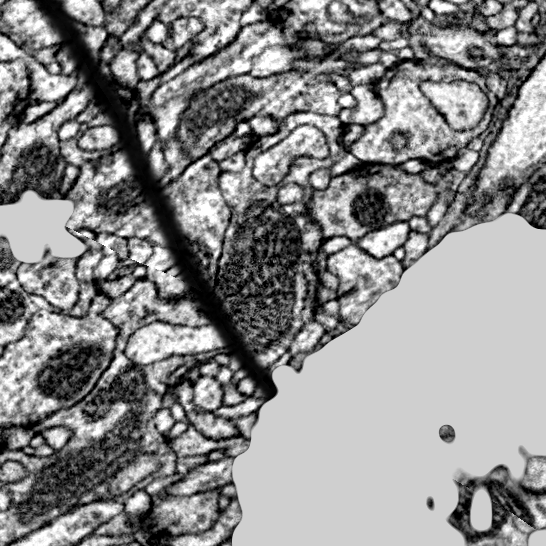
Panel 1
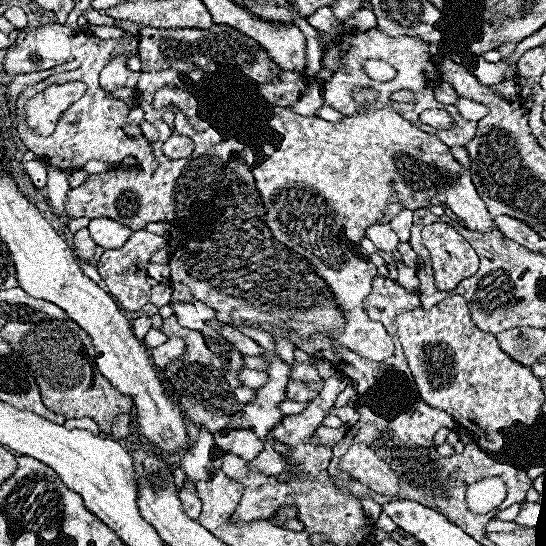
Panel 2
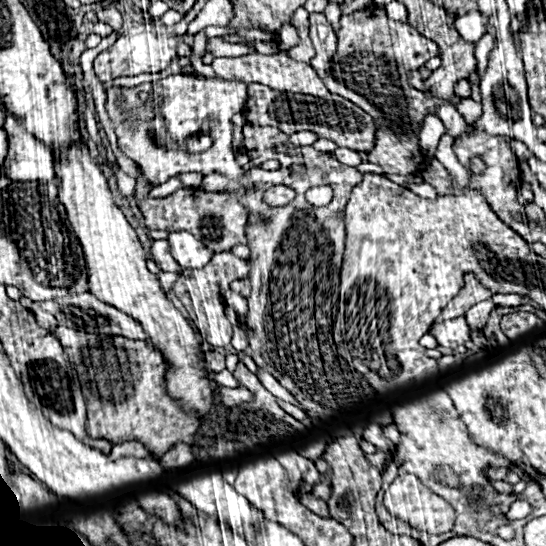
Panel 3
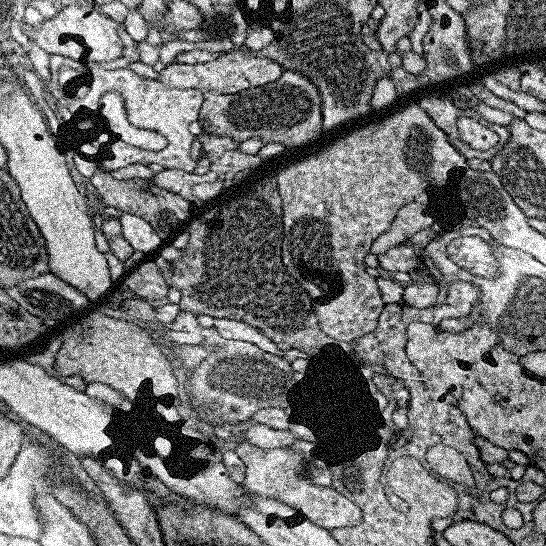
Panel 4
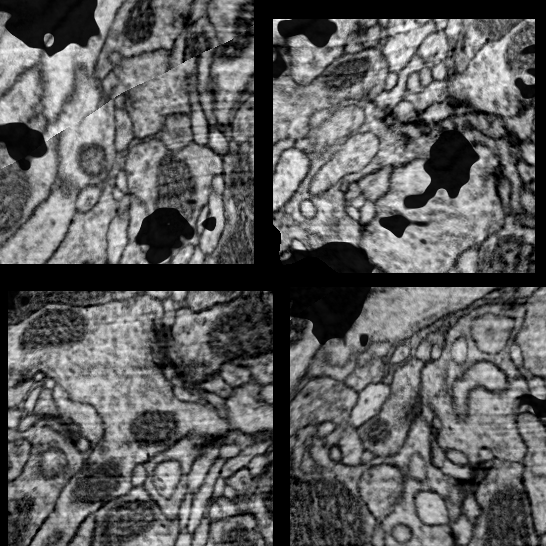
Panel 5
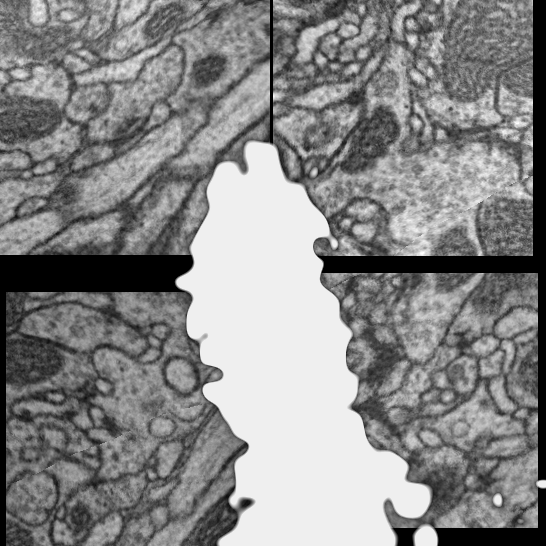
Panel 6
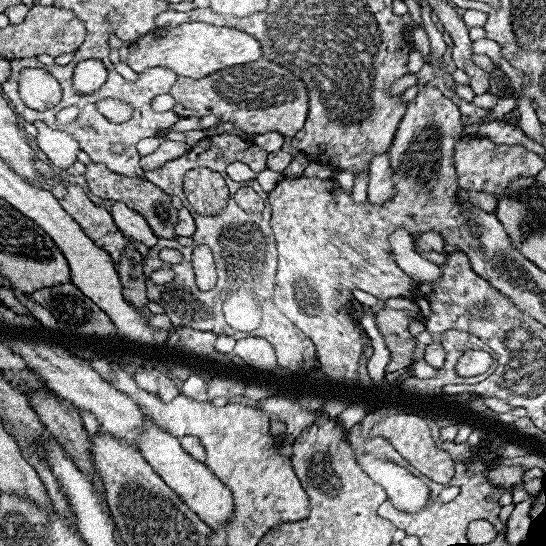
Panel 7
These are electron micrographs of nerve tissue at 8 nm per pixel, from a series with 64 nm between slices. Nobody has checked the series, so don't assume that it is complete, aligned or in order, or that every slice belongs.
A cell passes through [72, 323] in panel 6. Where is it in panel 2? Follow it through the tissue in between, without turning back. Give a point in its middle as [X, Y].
[168, 13]

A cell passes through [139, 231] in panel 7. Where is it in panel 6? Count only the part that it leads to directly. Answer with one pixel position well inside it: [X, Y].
[107, 532]

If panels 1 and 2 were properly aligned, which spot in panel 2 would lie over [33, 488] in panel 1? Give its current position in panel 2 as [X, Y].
[456, 487]

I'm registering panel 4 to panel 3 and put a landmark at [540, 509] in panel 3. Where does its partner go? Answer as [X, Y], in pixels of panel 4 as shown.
[544, 492]

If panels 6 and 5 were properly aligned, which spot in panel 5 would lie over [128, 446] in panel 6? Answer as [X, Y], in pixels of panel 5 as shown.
[442, 387]

